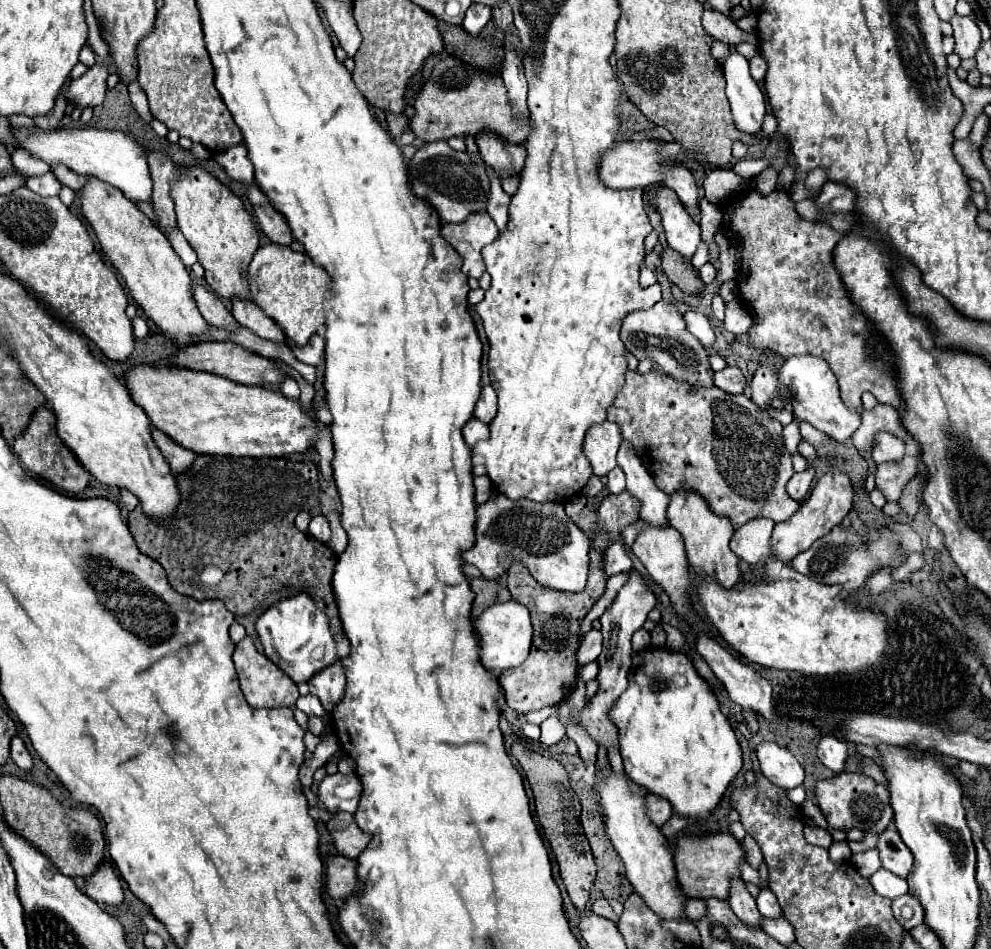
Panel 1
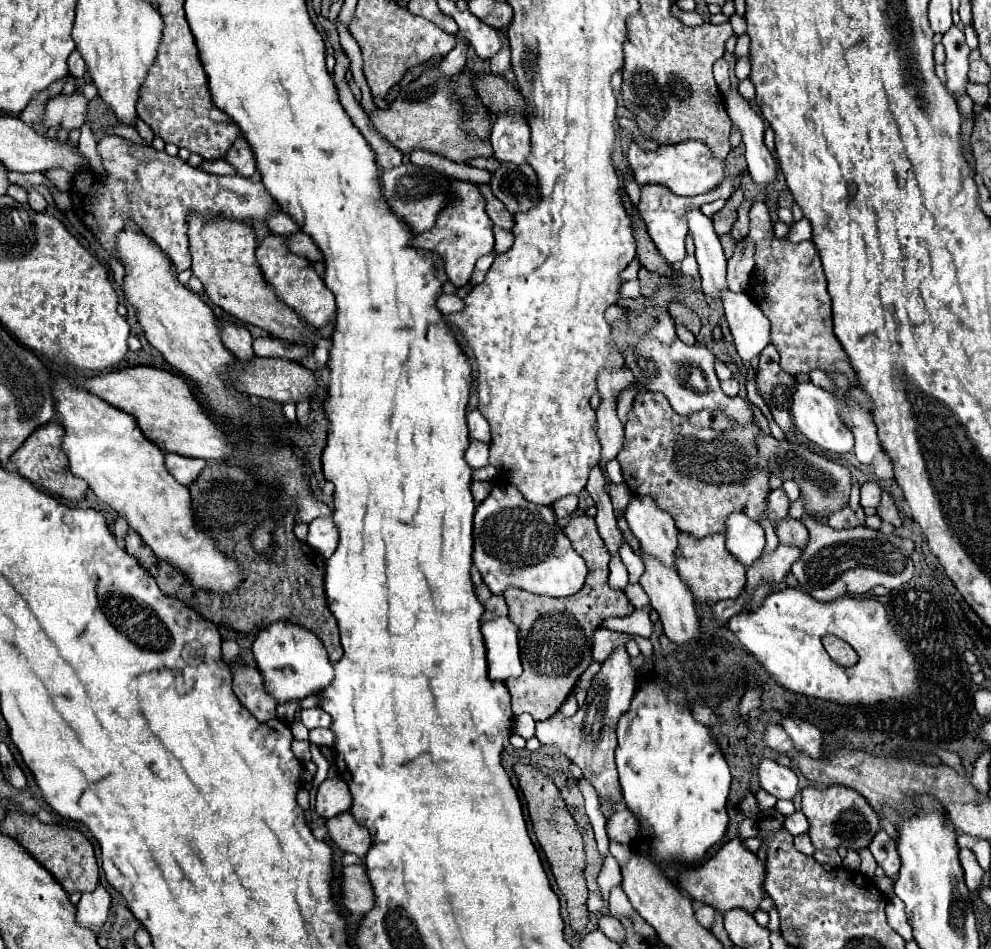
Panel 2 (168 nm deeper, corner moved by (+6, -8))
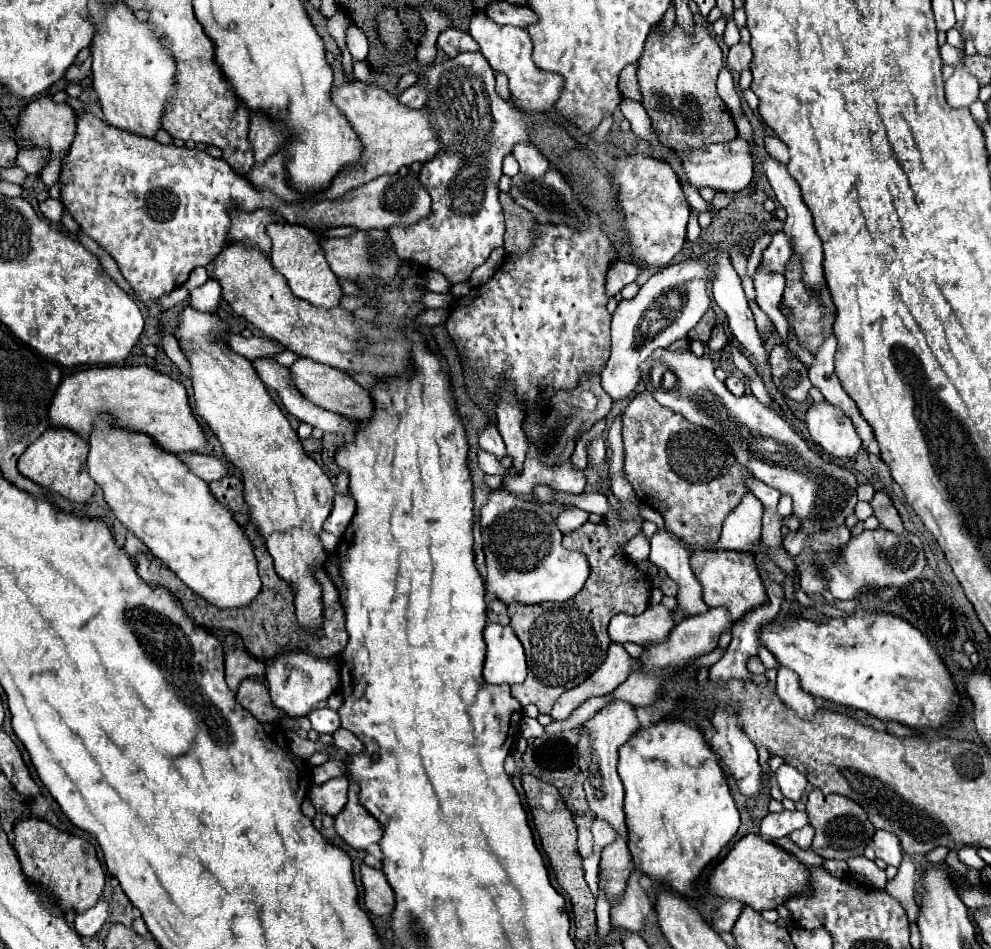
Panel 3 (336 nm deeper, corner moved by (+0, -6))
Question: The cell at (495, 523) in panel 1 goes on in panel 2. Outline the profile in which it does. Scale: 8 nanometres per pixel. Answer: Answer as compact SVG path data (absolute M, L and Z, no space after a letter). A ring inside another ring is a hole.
M497 480L489 496L477 506L473 520L473 540L473 564L493 594L503 594L513 586L531 594L565 598L583 588L587 566L573 550L563 530L555 524L551 506L527 502L523 494L511 486L511 482Z

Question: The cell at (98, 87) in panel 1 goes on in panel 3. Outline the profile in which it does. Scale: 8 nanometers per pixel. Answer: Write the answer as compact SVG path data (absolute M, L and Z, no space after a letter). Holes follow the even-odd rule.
M43 96L35 102L31 102L19 118L17 124L17 132L21 132L21 136L25 136L25 140L33 138L33 146L39 148L49 148L51 156L63 152L67 154L73 138L75 138L75 130L77 130L77 114L75 110L67 104L67 102L55 102L51 96Z

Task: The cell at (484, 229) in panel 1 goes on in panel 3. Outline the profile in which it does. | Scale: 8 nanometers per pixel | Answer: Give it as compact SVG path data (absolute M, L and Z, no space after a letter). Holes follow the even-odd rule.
M459 54L455 58L449 58L441 64L423 68L419 78L427 80L429 88L429 100L427 106L431 106L435 114L435 126L439 128L441 138L441 152L431 160L423 164L421 170L421 182L429 188L429 194L433 198L433 212L421 220L421 224L413 224L413 228L389 228L391 240L395 244L395 252L401 260L411 260L425 264L441 274L445 274L451 284L469 280L471 272L479 268L491 254L493 248L503 246L503 212L497 200L499 188L497 180L501 178L501 162L503 156L507 156L517 140L527 142L527 126L533 122L523 112L515 110L509 102L505 102L495 92L495 72L489 66L489 62L479 54Z

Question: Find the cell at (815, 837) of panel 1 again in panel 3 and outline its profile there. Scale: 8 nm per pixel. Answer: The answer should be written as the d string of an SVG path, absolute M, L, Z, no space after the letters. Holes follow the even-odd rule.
M803 826L801 830L791 832L791 834L789 834L789 838L791 838L799 848L807 850L807 848L811 846L811 842L813 842L813 834L815 834L815 830L813 830L811 826Z

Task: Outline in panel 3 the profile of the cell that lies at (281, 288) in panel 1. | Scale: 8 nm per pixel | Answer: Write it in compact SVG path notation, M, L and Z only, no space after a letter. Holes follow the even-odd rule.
M269 224L267 234L273 240L273 248L269 256L273 262L273 268L287 278L291 292L313 306L321 306L321 308L339 306L343 292L341 292L341 286L337 284L337 276L333 276L325 260L325 254L319 246L319 236L305 226L285 226L285 224Z

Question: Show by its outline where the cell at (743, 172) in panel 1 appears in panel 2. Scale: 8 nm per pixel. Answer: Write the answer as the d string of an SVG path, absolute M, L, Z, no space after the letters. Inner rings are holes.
M735 176L726 177L721 186L715 190L711 190L707 194L693 196L693 198L683 198L677 194L671 194L671 190L667 190L665 186L643 186L641 188L641 198L637 204L639 216L645 222L647 234L651 236L651 240L655 242L659 254L669 262L681 262L685 258L685 236L687 236L687 218L683 218L683 214L687 214L687 206L701 206L701 204L713 202L717 199L728 200L734 191Z

